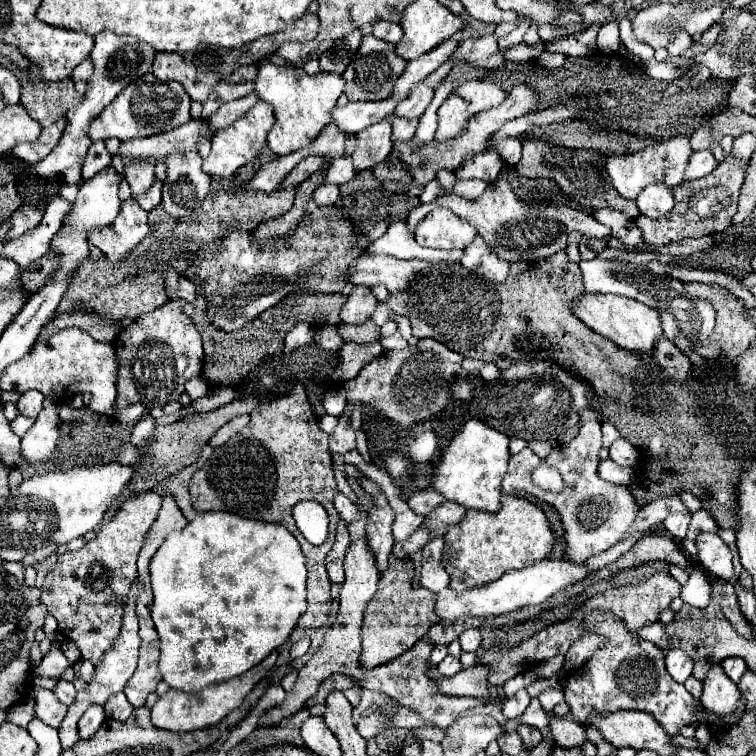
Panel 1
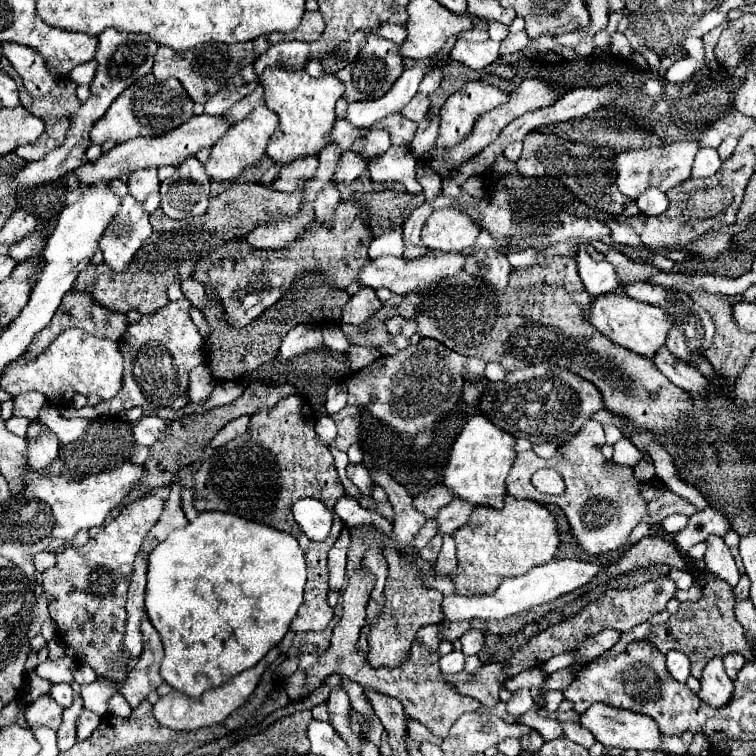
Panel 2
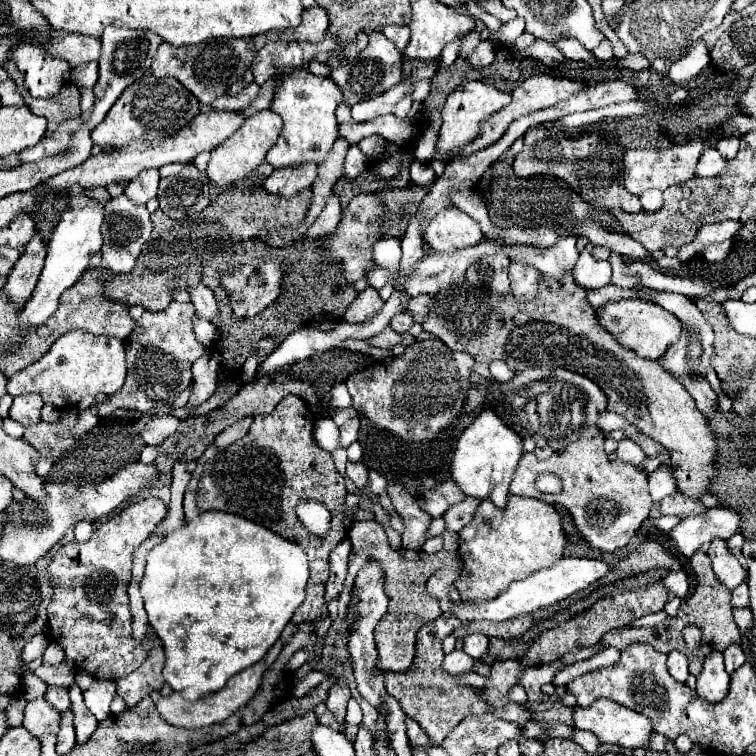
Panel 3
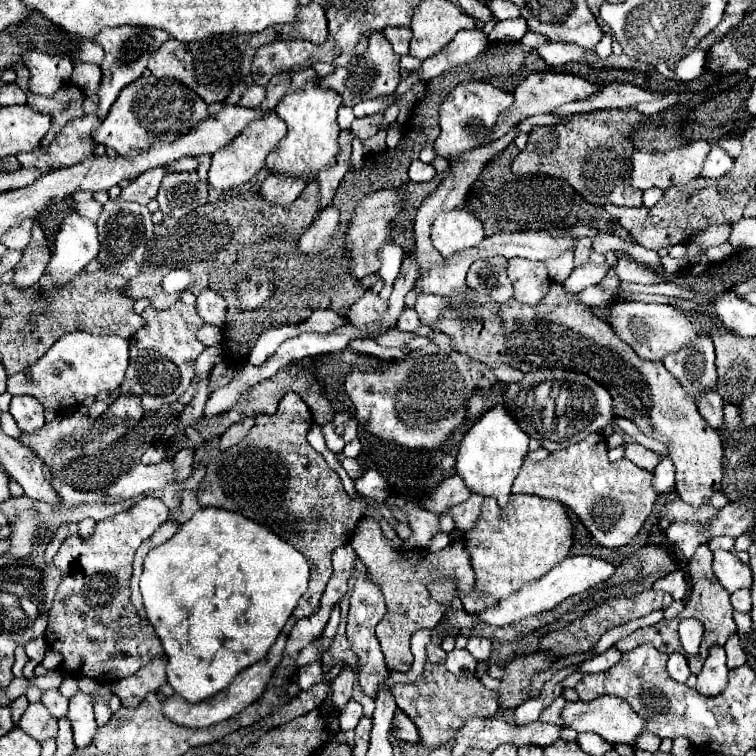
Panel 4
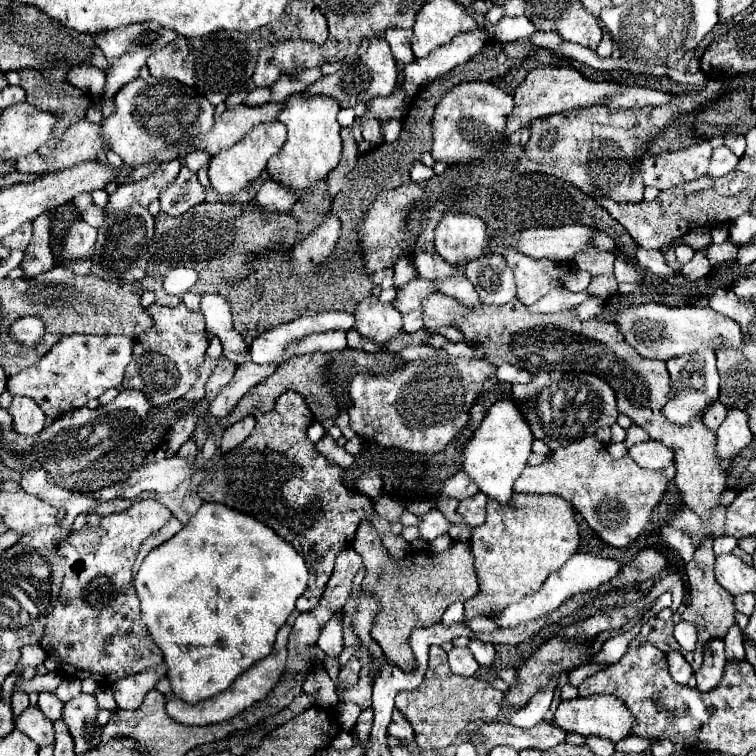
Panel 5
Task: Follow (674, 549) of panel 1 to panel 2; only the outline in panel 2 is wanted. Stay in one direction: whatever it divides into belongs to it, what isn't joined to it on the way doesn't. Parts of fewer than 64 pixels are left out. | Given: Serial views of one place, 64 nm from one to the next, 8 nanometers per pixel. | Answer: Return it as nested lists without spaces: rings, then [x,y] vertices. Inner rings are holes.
[[[646,536],[638,544],[634,544],[626,554],[622,554],[618,562],[608,564],[604,570],[608,572],[608,576],[618,576],[636,568],[646,568],[648,564],[668,564],[670,568],[678,570],[686,568],[686,562],[678,552],[676,544],[656,536]]]

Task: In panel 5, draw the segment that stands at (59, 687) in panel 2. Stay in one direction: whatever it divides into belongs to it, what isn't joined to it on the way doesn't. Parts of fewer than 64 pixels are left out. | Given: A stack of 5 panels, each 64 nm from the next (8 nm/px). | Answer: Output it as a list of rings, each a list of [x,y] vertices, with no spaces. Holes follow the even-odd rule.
[[[40,692],[38,706],[44,712],[44,716],[50,720],[60,720],[60,716],[64,712],[64,702],[54,692]]]

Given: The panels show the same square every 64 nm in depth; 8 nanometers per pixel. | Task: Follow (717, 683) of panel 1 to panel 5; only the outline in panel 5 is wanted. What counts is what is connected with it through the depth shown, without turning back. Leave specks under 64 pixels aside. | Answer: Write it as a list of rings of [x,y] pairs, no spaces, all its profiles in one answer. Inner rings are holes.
[[[710,640],[704,646],[704,664],[702,668],[696,672],[696,680],[698,680],[698,690],[700,692],[710,692],[712,688],[716,688],[724,676],[724,668],[726,668],[726,654],[724,654],[724,642],[722,640]]]

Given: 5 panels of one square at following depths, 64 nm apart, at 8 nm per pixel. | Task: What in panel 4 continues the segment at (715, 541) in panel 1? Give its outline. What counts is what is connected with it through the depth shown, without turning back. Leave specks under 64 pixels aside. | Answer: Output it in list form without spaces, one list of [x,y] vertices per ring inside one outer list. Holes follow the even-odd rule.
[[[722,548],[714,550],[714,574],[730,594],[740,588],[750,588],[752,582],[750,566],[742,564],[734,552]]]

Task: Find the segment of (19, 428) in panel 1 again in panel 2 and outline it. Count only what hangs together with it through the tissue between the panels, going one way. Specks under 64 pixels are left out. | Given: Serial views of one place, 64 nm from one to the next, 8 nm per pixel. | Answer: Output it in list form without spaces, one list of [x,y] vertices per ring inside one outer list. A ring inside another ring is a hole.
[[[10,418],[8,422],[6,422],[6,428],[12,432],[12,434],[16,434],[16,436],[26,436],[26,432],[28,432],[28,426],[30,426],[32,422],[28,420],[28,418]]]

